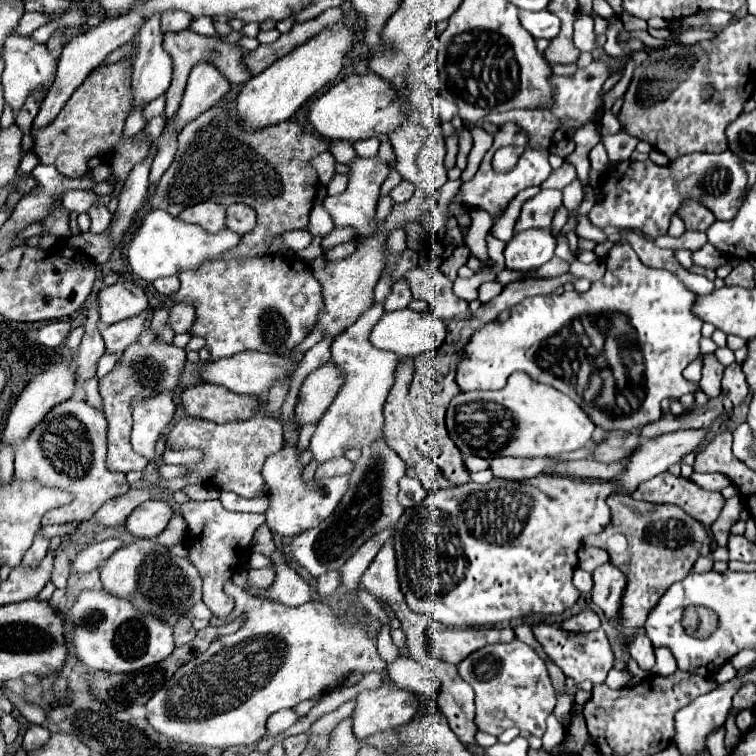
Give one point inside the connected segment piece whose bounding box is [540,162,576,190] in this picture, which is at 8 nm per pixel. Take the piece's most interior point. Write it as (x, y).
(563, 176)

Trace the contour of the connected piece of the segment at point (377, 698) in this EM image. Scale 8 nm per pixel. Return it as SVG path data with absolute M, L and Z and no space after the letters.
M382 684L378 690L358 694L352 714L352 732L358 740L364 740L376 732L410 722L416 710L418 700L412 692Z

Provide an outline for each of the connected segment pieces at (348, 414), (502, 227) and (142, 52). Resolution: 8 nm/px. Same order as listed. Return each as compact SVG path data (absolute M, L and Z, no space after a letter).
M382 274L382 280L374 288L374 306L368 308L352 326L348 326L338 338L332 342L332 362L346 374L346 382L342 390L338 392L336 400L324 414L324 418L318 422L318 428L310 440L310 450L314 452L314 460L320 464L328 458L342 456L348 448L362 448L368 446L372 440L382 438L382 406L386 402L386 396L394 384L394 372L398 364L398 356L394 352L378 350L370 344L368 336L372 332L372 326L382 316L382 302L390 294L392 284L388 280L388 274Z
M534 186L534 188L528 188L528 190L520 192L520 194L512 200L512 204L508 206L508 210L506 210L506 212L494 222L492 232L494 232L496 238L508 242L508 240L514 236L514 226L516 226L516 222L518 222L518 216L520 216L520 208L522 208L522 204L524 204L526 200L534 198L538 192L540 192L540 188Z
M160 14L150 16L138 32L138 56L134 60L132 90L134 106L140 102L150 102L164 94L172 80L172 56L162 46Z

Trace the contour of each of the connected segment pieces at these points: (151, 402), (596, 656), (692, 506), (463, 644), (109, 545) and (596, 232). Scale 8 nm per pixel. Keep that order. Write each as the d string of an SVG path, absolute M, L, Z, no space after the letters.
M168 392L134 404L132 446L138 454L146 456L148 460L152 460L156 456L154 444L162 436L164 428L172 422L174 412L176 412L176 404L172 400L172 394L168 394Z
M538 620L532 624L532 632L534 638L540 642L542 650L546 652L546 656L568 676L574 678L576 682L584 682L584 680L592 680L594 684L604 682L612 664L614 664L614 654L608 642L606 632L594 630L594 632L586 632L586 634L572 634L572 632L564 632L560 626L548 624L544 620Z
M662 472L640 484L636 492L632 492L632 498L654 504L668 502L680 506L684 512L704 524L712 524L724 506L724 496L720 492L704 492L688 478L678 478L670 472Z
M440 628L430 636L432 656L450 664L460 664L470 652L488 644L484 628Z
M110 538L110 540L104 540L104 542L96 542L90 548L86 548L82 554L78 554L78 556L72 558L70 570L72 572L90 572L90 570L96 570L120 546L124 546L124 542L120 538Z
M580 216L580 218L576 220L576 234L582 236L582 238L596 240L596 242L606 240L606 234L604 234L600 228L596 228L596 226L588 220L588 216Z

